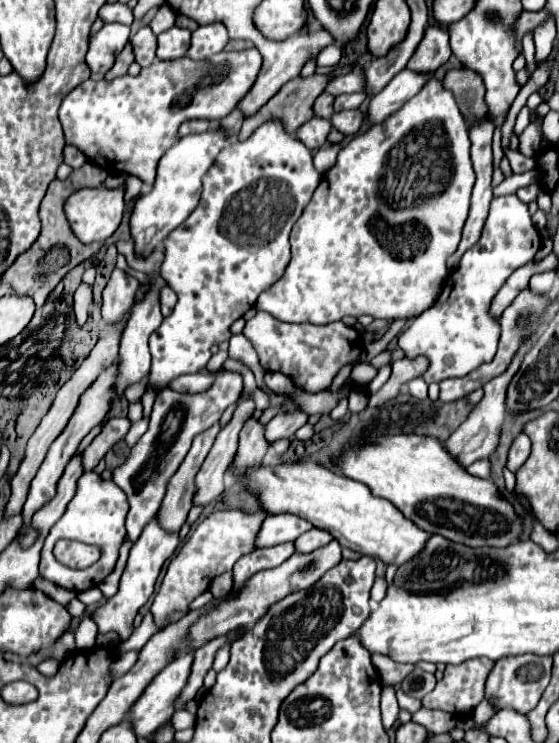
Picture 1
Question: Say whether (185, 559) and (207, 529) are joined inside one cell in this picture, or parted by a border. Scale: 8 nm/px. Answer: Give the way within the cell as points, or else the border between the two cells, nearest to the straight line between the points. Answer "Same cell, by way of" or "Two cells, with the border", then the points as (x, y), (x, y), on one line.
Same cell, by way of (193, 544)

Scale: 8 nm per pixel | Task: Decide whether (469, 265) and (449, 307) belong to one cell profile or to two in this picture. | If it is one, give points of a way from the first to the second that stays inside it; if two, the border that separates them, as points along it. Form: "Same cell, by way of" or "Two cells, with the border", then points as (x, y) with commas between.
Same cell, by way of (468, 290)

